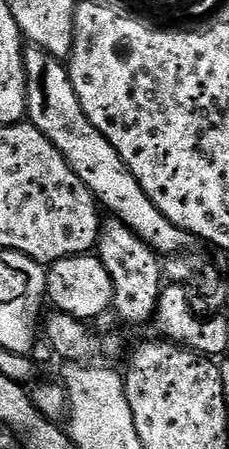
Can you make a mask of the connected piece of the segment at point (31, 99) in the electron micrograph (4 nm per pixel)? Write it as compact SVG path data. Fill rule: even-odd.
M34 45L28 46L24 50L23 64L27 70L26 118L62 153L65 161L73 169L73 173L77 173L79 180L91 190L91 194L95 196L96 200L106 210L108 207L114 218L123 222L133 233L137 233L137 237L141 237L160 256L168 257L186 252L188 250L186 247L193 243L193 236L170 223L159 212L157 205L153 205L153 201L145 193L145 189L141 189L137 177L133 177L133 173L127 168L125 161L121 161L117 149L113 149L113 145L109 145L109 141L105 141L103 134L95 128L93 121L89 121L89 117L85 117L85 109L81 109L81 101L71 84L68 68L60 60L54 59L48 51L43 51Z

